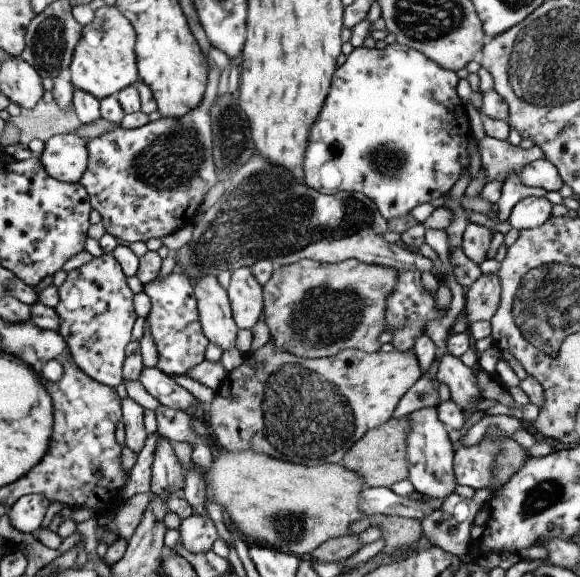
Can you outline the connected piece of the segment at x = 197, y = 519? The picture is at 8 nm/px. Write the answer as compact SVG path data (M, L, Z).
M194 514L182 520L179 527L180 544L192 554L206 554L219 538L216 526L208 514Z

